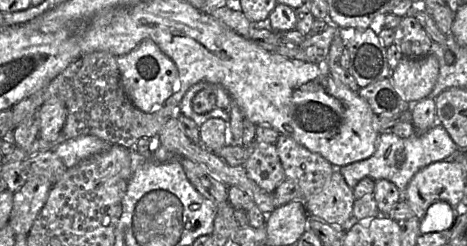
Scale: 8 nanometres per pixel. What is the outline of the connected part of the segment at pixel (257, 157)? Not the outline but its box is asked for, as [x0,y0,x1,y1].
[244,141,285,193]

